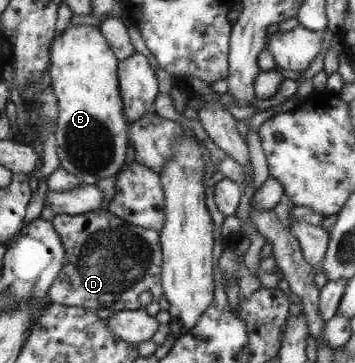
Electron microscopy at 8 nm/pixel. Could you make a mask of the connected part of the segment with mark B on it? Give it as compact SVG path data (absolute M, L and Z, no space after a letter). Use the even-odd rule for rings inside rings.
M70 22L65 29L56 34L49 50L49 70L51 88L58 104L55 118L56 154L59 167L66 170L84 185L95 185L98 180L116 176L124 165L129 124L125 121L118 89L117 64L106 45L99 28L90 26L73 27Z

